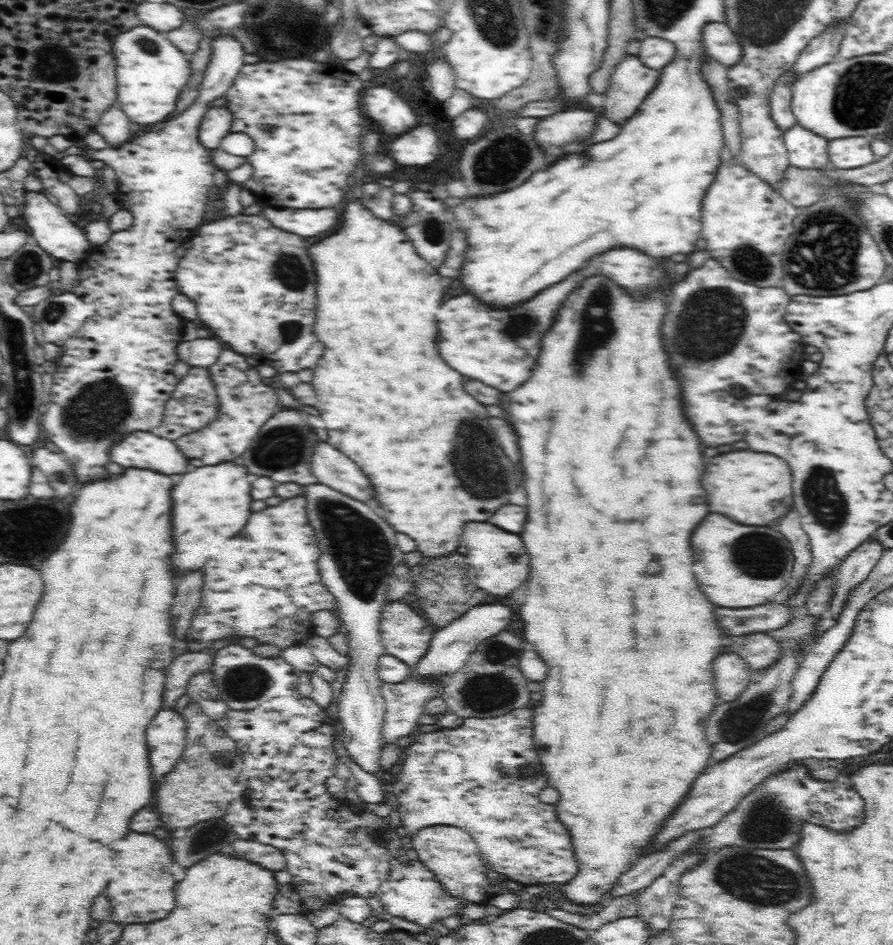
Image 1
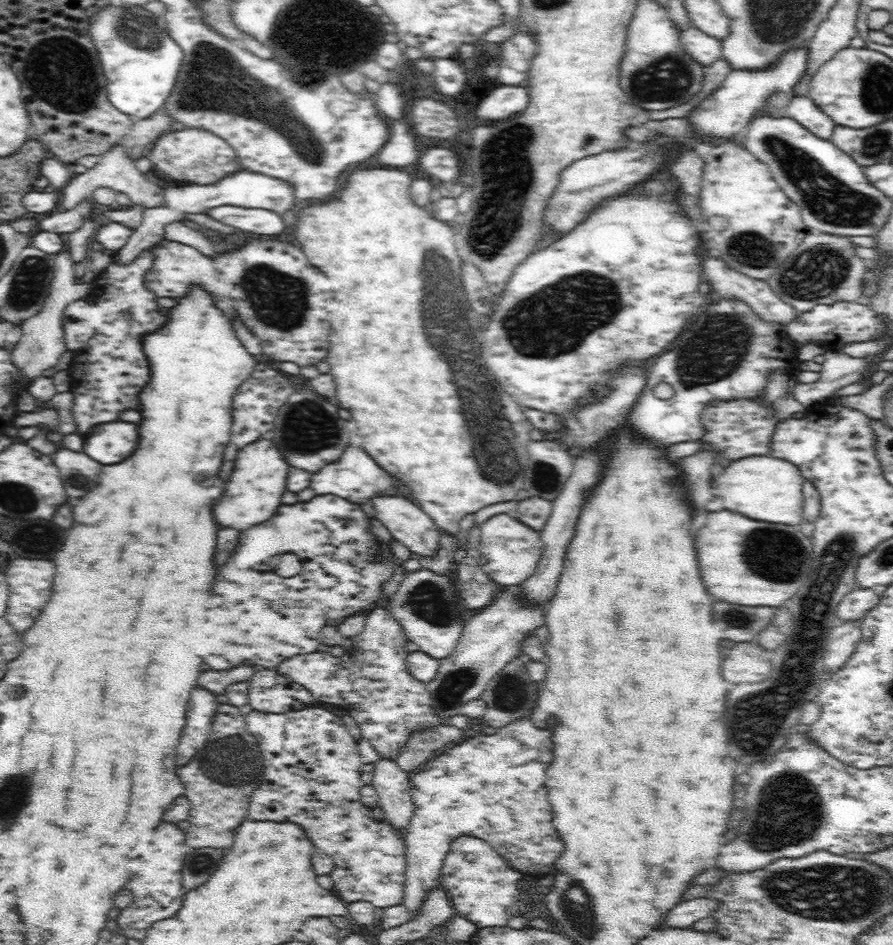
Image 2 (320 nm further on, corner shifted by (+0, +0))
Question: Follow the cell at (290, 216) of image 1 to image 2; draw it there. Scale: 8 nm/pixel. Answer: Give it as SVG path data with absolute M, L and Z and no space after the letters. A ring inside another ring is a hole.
M218 206L208 210L208 216L223 222L226 226L256 232L256 234L280 234L286 230L286 224L280 214L262 208L242 208L238 206Z

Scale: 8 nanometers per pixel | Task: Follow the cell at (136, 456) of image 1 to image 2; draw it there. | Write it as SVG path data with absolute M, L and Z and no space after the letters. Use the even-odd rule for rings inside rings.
M112 422L96 426L84 440L84 452L102 464L116 464L134 454L140 444L140 432L136 424Z

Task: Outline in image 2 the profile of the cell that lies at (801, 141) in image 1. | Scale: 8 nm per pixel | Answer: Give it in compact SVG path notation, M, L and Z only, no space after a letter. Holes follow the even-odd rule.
M792 97L785 111L786 118L798 122L809 134L822 140L832 138L832 130L835 126L820 109L814 106L809 97Z

